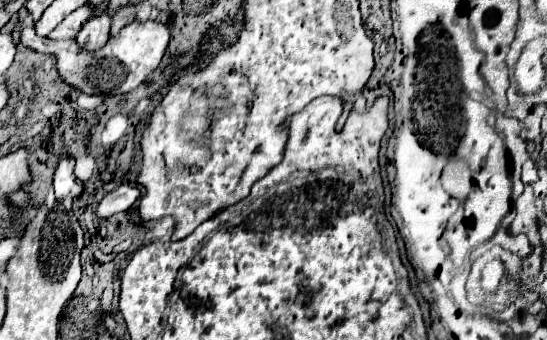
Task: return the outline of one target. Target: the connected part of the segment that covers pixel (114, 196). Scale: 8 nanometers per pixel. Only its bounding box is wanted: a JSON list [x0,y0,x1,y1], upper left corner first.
[96,184,140,218]

